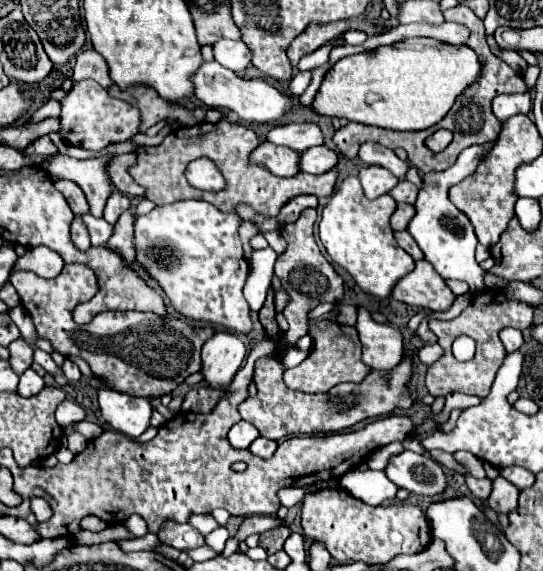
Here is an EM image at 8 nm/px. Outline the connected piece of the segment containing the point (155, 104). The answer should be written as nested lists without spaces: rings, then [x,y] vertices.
[[[112,85],[112,87],[108,87],[108,93],[116,99],[122,99],[122,101],[134,105],[140,111],[140,117],[142,117],[140,133],[144,133],[148,127],[152,127],[158,121],[168,119],[168,117],[180,121],[182,125],[196,125],[196,119],[188,109],[160,99],[158,93],[154,93],[154,89],[150,89],[150,87],[130,87],[126,91],[120,91],[116,85]]]

